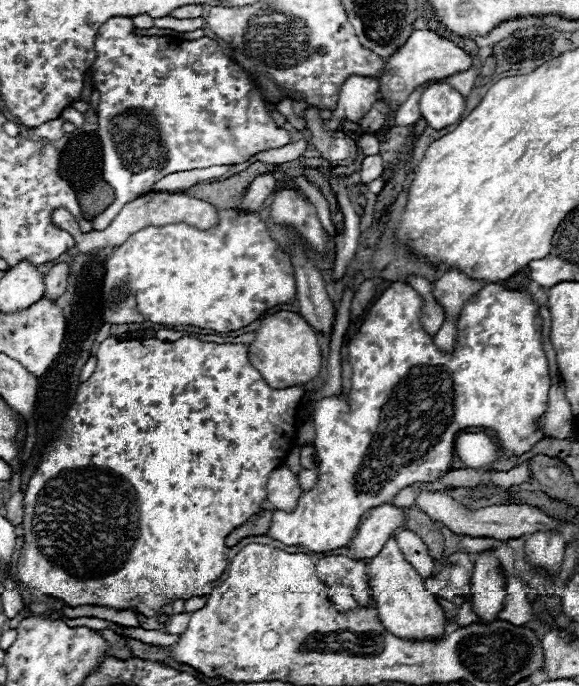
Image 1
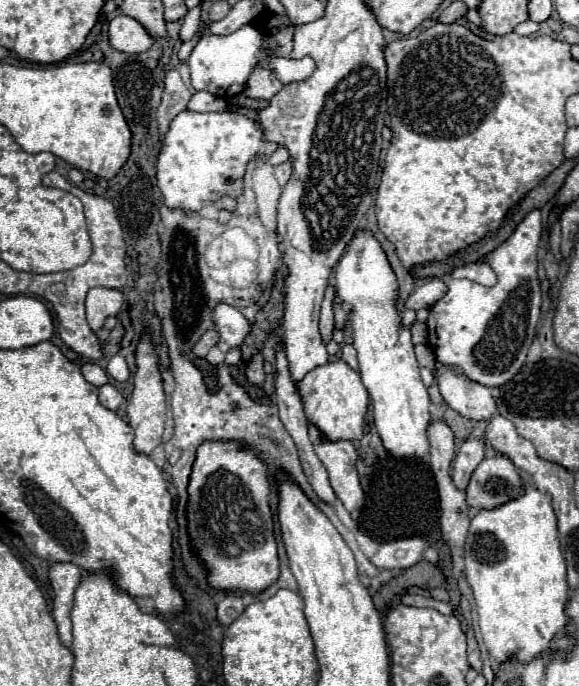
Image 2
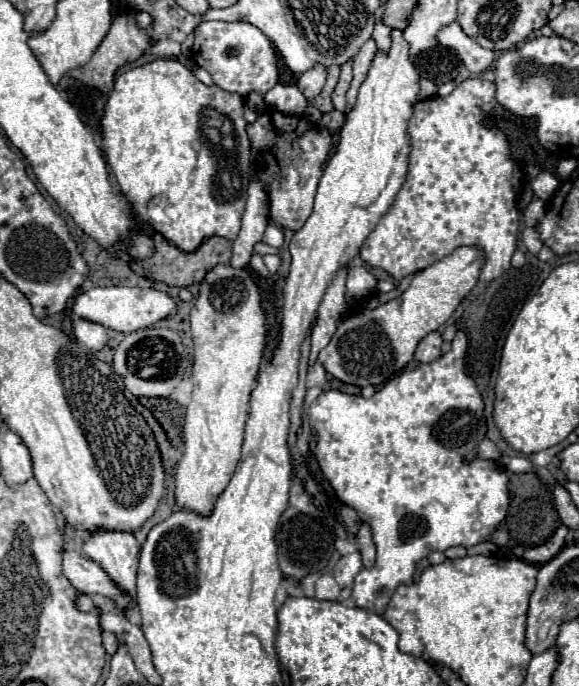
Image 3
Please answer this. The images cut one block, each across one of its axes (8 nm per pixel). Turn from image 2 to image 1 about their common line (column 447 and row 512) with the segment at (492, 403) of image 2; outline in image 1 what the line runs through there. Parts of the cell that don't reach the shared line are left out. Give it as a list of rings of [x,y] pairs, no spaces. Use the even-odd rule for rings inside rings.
[[[382,504],[368,510],[360,518],[356,534],[348,544],[354,550],[354,558],[356,560],[374,558],[382,550],[386,540],[402,526],[402,520],[404,510],[390,504]]]

